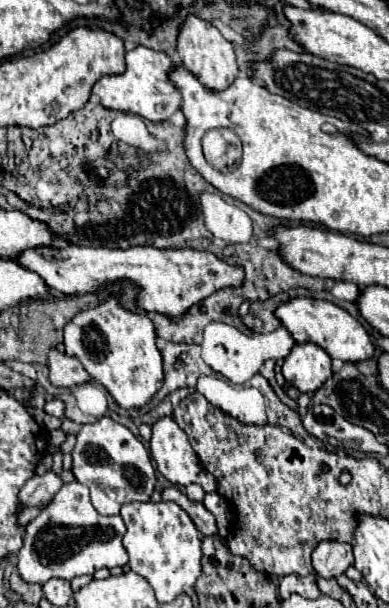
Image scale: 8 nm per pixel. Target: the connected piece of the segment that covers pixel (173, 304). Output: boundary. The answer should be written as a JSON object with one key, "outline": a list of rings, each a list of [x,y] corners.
{"outline":[[[42,245],[22,251],[16,259],[28,271],[38,273],[44,283],[62,293],[92,293],[98,287],[112,281],[134,281],[142,291],[138,305],[146,311],[158,311],[172,319],[182,317],[188,307],[200,303],[208,295],[224,287],[236,287],[244,279],[240,267],[232,267],[218,259],[210,251],[196,249],[156,249],[156,247],[130,247],[130,249],[108,249],[108,247],[80,247],[80,245]]]}

